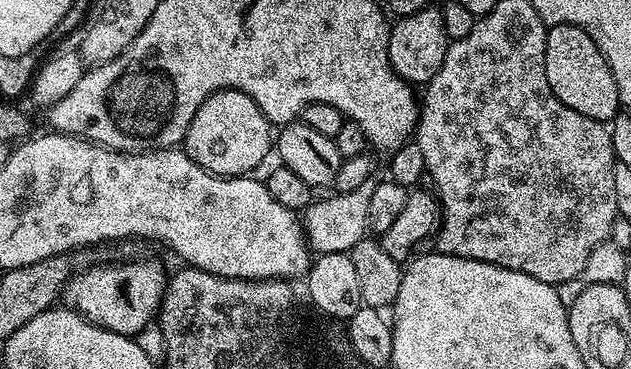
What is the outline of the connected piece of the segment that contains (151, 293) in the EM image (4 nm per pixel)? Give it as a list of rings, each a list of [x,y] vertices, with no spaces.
[[[122,261],[119,265],[94,265],[87,273],[79,271],[71,277],[64,290],[64,301],[92,324],[133,338],[145,325],[155,320],[158,308],[162,306],[167,280],[168,273],[162,270],[158,261]]]

